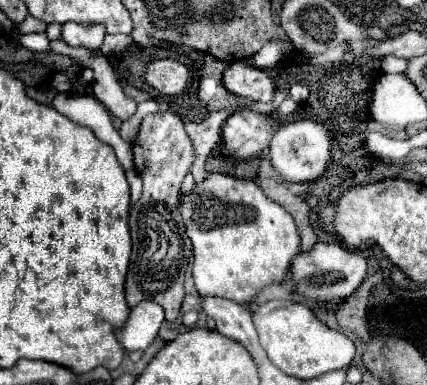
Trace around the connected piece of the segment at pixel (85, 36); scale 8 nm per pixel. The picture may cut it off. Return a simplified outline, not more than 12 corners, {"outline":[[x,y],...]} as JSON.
{"outline":[[64,24],[68,46],[96,50],[104,40],[98,24]]}

